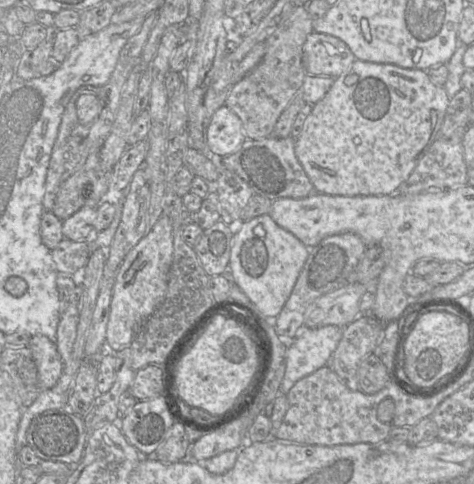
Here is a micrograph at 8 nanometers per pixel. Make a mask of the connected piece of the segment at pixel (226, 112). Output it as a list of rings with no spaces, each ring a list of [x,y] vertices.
[[[225,105],[218,108],[207,128],[206,142],[209,150],[223,158],[238,151],[246,139],[238,116]]]

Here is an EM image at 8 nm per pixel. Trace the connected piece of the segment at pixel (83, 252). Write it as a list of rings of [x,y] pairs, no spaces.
[[[63,239],[51,250],[52,259],[58,273],[73,275],[79,269],[84,269],[91,254],[87,241],[75,242]]]

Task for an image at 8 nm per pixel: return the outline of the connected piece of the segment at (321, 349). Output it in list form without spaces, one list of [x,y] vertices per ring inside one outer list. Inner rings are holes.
[[[327,325],[319,328],[302,327],[293,343],[286,347],[286,368],[280,394],[287,395],[301,378],[327,363],[343,336],[345,327]]]

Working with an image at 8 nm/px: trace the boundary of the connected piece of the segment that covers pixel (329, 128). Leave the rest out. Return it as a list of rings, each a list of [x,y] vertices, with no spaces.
[[[356,59],[345,72],[334,79],[326,95],[313,105],[302,132],[295,139],[296,157],[313,184],[316,193],[335,196],[387,196],[394,194],[399,185],[408,179],[419,159],[435,141],[443,123],[449,101],[450,99],[444,87],[434,85],[427,71],[406,69],[393,64],[372,63]]]

